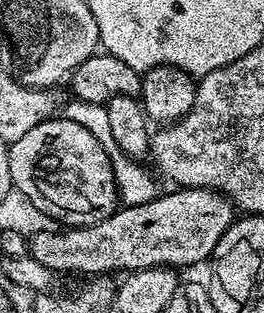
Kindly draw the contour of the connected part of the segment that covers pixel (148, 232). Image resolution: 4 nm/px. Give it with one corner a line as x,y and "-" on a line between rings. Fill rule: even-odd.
175,188
172,194
160,193
158,197
140,206
124,205
116,209
105,220
96,222
94,226
78,228
55,228
59,230
35,230
27,238
26,253
37,264
47,270
76,270
86,276
107,276
110,270
144,270
154,266
180,268
179,266
195,266
198,262
206,263
217,248
217,240
225,236
225,232
234,224
237,217
236,207
230,198
217,190
196,190
194,188

